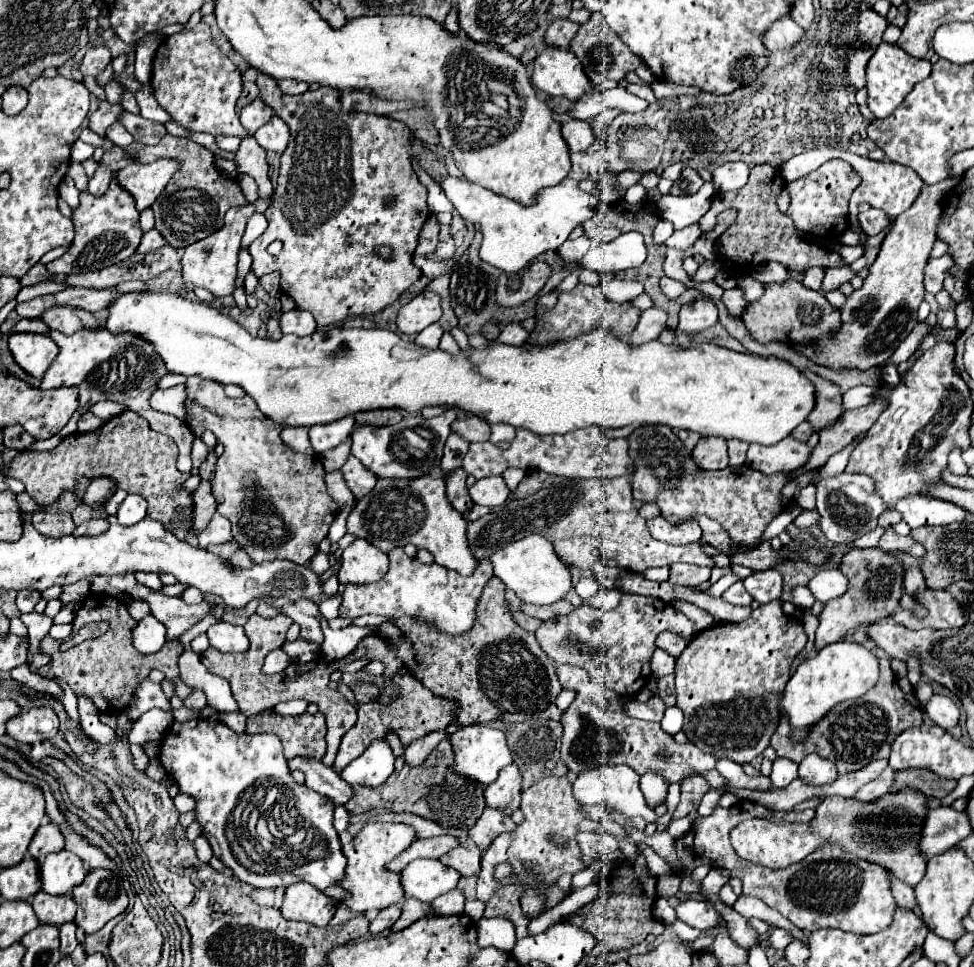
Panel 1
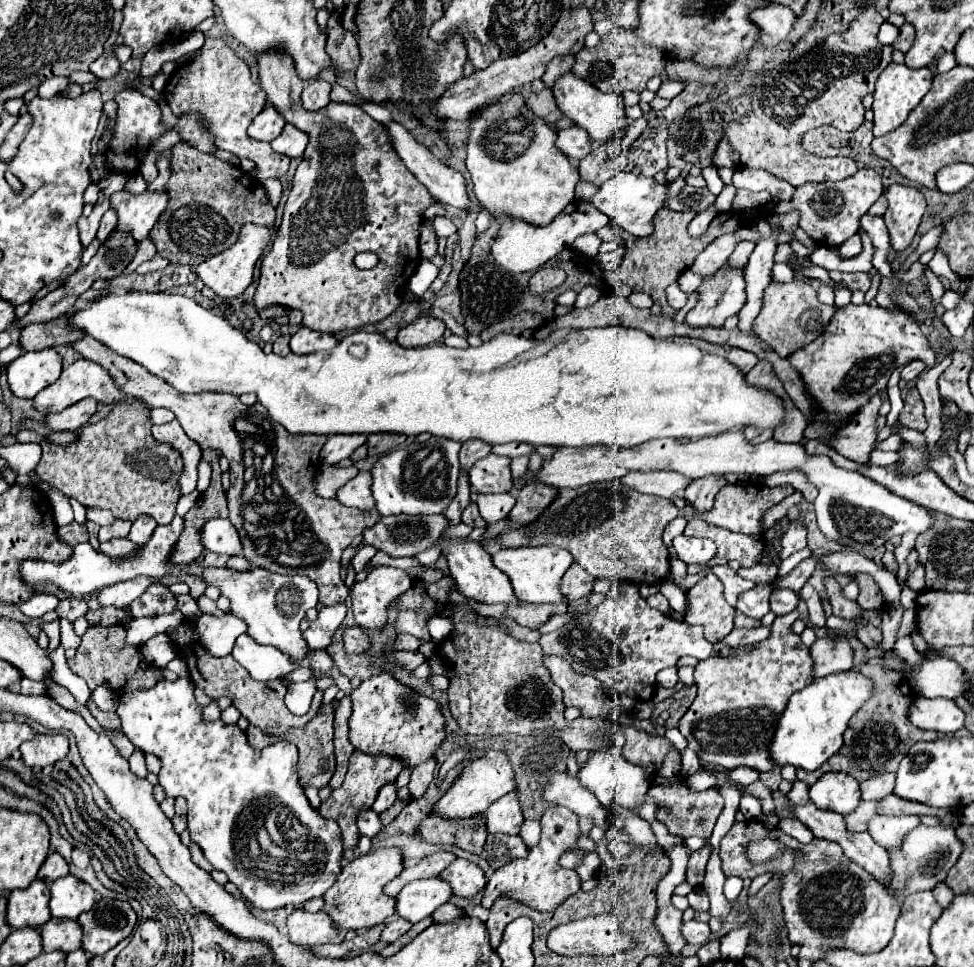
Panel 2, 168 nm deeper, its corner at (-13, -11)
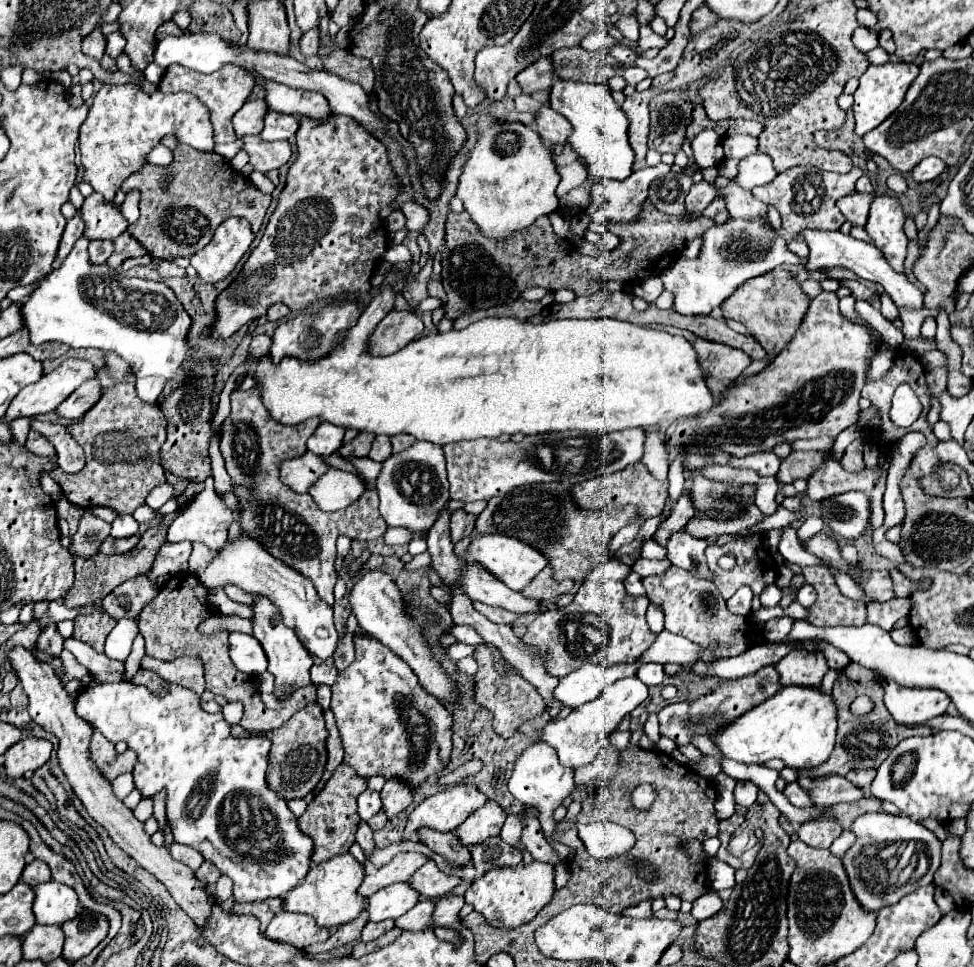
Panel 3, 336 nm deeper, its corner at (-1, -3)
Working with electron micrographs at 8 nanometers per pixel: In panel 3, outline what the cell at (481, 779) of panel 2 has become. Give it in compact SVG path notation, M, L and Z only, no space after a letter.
M456 784L446 792L426 798L412 810L402 840L410 840L418 832L418 828L432 828L438 832L456 830L482 804L486 804L486 796L476 786Z

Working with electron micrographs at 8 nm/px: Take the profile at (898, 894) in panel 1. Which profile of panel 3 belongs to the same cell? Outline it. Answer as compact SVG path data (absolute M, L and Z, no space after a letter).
M846 830L844 834L840 834L840 836L834 840L834 844L830 846L830 852L832 852L834 856L842 858L842 856L844 856L844 852L846 852L852 844L854 844L854 834L852 834L850 830Z

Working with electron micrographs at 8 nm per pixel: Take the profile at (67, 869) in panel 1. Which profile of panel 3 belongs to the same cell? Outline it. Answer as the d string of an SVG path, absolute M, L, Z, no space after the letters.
M44 882L36 886L34 898L34 918L36 924L50 924L62 926L66 920L74 920L78 910L78 896L76 892L60 882Z

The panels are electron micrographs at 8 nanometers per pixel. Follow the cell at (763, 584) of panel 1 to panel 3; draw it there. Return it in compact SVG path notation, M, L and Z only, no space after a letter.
M776 584L768 586L768 588L760 594L762 606L776 606L776 604L780 602L780 598L782 598L782 592L780 592L780 588L778 588Z

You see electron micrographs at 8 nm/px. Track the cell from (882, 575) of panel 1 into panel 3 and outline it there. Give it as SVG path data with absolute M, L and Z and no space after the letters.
M790 650L776 664L780 686L808 686L820 688L824 674L828 672L828 664L822 652L806 652L806 650Z

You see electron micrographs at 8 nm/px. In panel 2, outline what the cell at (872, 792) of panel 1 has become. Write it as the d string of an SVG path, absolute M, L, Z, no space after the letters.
M876 800L874 802L860 802L860 806L852 814L848 814L844 818L846 828L850 832L862 832L862 830L866 830L868 828L868 820L876 816L876 812L874 812L876 806L878 806Z

